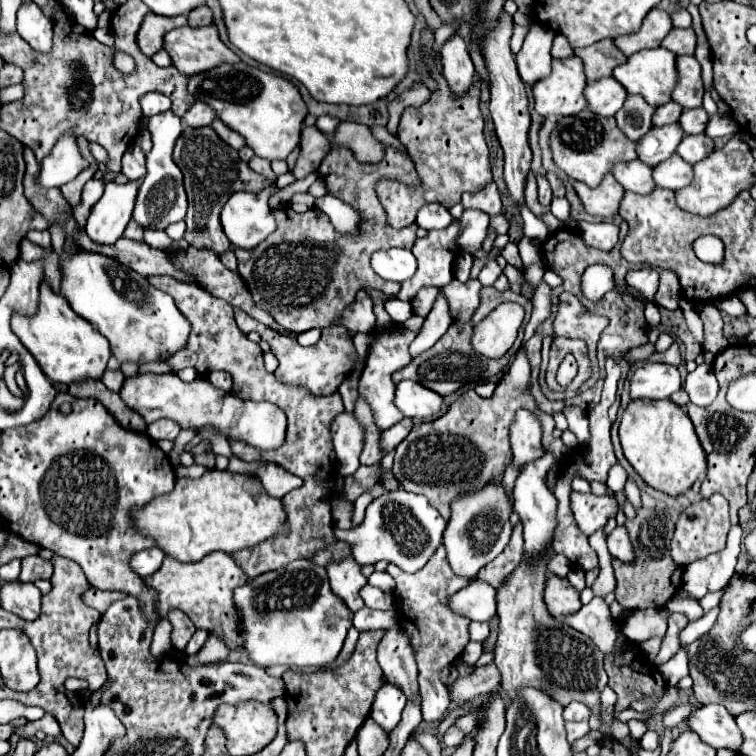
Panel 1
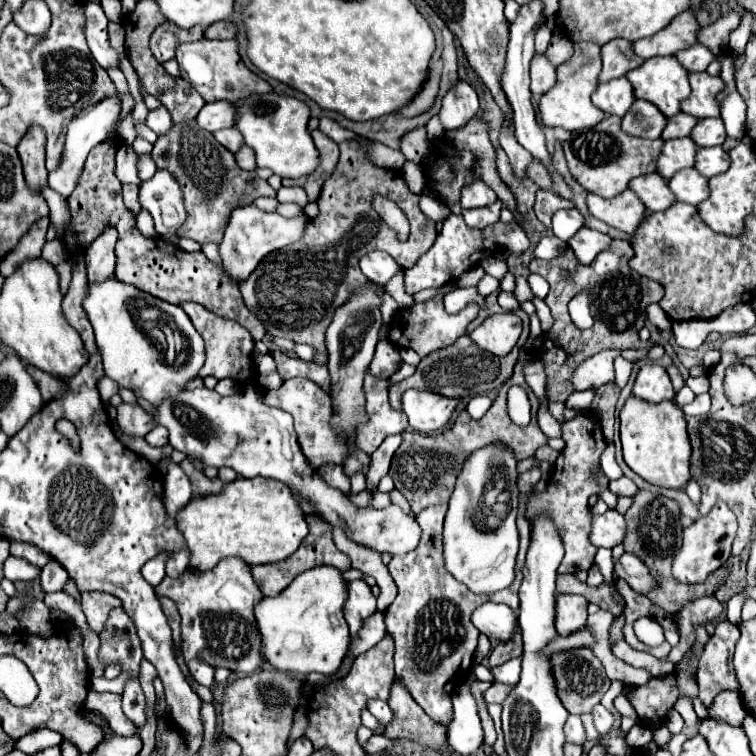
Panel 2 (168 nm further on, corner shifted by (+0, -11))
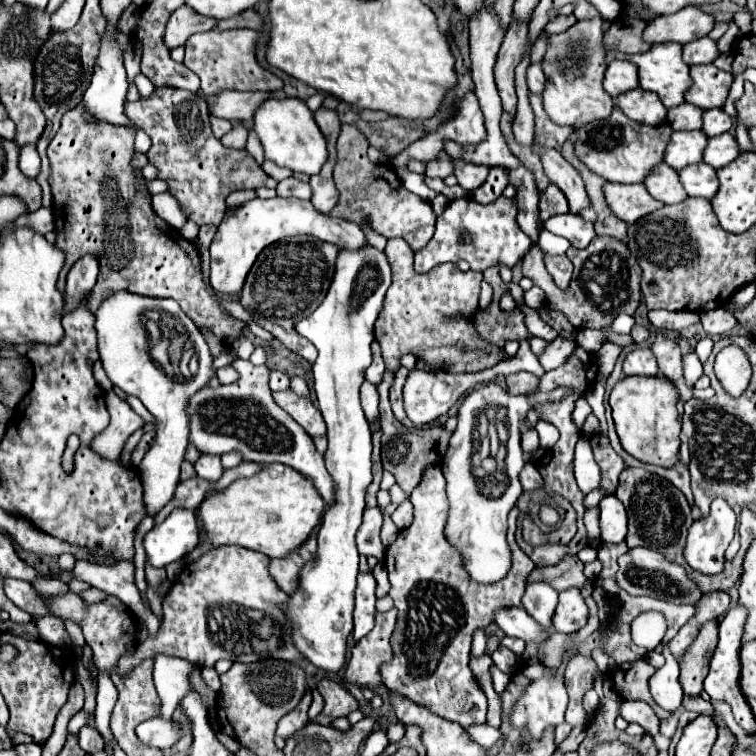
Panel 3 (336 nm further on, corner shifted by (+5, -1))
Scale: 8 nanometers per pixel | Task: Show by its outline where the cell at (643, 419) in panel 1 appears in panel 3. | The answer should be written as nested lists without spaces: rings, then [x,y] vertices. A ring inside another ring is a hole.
[[[625,377],[613,387],[609,405],[613,409],[617,435],[621,439],[623,449],[629,455],[633,455],[643,463],[659,465],[667,469],[679,461],[681,421],[675,407],[677,399],[679,393],[675,385],[659,377]]]

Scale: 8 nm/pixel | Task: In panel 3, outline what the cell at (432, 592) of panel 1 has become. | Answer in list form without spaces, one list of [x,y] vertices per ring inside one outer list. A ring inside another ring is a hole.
[[[433,465],[423,473],[423,481],[409,499],[415,507],[415,519],[407,529],[401,529],[395,543],[385,549],[385,565],[391,583],[389,595],[393,597],[399,615],[391,637],[393,661],[381,669],[383,683],[387,689],[401,693],[435,715],[463,727],[485,723],[487,697],[469,669],[469,651],[473,633],[491,623],[497,607],[521,605],[527,577],[535,569],[535,563],[515,543],[519,509],[511,509],[507,531],[509,547],[515,551],[515,567],[511,567],[511,573],[495,585],[473,585],[459,561],[459,555],[443,537],[447,497],[439,465]]]

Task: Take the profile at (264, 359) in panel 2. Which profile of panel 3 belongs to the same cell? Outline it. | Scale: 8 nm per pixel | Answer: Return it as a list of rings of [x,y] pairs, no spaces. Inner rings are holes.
[[[288,374],[290,378],[290,387],[297,393],[298,395],[307,396],[310,394],[308,385],[304,378],[299,377],[295,374]]]

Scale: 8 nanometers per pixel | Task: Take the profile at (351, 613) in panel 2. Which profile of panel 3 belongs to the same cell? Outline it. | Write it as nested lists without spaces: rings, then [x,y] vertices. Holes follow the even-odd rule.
[[[371,573],[357,575],[357,589],[355,589],[355,629],[353,641],[357,643],[367,631],[373,629],[375,619],[375,579]]]

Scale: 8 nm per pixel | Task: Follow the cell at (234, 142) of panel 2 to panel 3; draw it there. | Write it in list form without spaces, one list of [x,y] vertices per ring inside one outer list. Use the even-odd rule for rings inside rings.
[[[211,117],[211,127],[213,127],[213,135],[217,139],[221,139],[233,125],[231,121],[225,121],[225,119],[217,119],[217,117]]]

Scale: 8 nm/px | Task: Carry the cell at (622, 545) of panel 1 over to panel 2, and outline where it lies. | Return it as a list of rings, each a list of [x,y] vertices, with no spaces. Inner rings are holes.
[[[624,553],[616,563],[614,563],[614,573],[620,579],[626,579],[628,585],[638,591],[638,593],[648,593],[658,587],[656,579],[650,575],[648,567],[632,553]]]

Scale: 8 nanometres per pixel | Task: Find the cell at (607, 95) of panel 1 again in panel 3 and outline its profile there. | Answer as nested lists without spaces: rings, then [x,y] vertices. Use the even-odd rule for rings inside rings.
[[[619,59],[609,61],[605,69],[605,77],[603,77],[603,89],[613,99],[625,91],[635,89],[637,85],[639,85],[639,79],[637,79],[637,69],[633,63],[619,61]]]

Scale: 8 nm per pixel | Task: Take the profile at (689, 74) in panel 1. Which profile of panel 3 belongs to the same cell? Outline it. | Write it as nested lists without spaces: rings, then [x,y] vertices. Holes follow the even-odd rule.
[[[693,65],[691,67],[693,85],[685,93],[685,101],[701,109],[723,107],[733,75],[717,69],[715,65]]]

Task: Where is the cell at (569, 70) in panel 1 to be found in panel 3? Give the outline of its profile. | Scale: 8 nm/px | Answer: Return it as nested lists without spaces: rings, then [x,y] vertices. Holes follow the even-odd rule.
[[[595,17],[591,21],[577,21],[561,35],[549,37],[549,51],[543,59],[543,71],[547,75],[543,91],[543,109],[557,125],[587,125],[611,115],[613,101],[601,87],[605,69],[603,47],[603,21]]]

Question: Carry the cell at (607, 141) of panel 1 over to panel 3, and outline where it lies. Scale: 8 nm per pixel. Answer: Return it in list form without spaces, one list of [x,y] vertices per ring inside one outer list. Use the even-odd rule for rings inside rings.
[[[613,109],[613,113],[609,115],[609,119],[605,121],[597,121],[595,123],[587,123],[579,129],[575,129],[575,155],[579,161],[583,161],[593,173],[597,173],[599,177],[603,177],[605,181],[611,183],[641,183],[645,179],[645,175],[663,161],[663,153],[665,153],[665,145],[671,137],[671,125],[663,123],[657,127],[651,125],[641,125],[637,121],[631,121],[629,117],[625,117],[621,113],[621,109]]]

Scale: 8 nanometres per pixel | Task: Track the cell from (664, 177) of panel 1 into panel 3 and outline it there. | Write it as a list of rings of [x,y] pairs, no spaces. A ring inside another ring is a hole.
[[[707,163],[687,165],[679,171],[679,177],[681,177],[681,183],[683,183],[687,195],[691,195],[691,197],[711,199],[717,193],[719,181],[717,181],[715,169]]]

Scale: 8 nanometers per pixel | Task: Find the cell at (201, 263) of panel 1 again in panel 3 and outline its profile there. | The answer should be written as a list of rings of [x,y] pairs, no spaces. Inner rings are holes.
[[[81,105],[63,115],[61,127],[47,147],[51,161],[49,183],[53,189],[55,245],[65,253],[57,289],[64,294],[69,267],[85,253],[95,253],[101,257],[101,270],[87,300],[90,311],[95,311],[95,305],[115,289],[127,289],[147,297],[169,297],[181,305],[195,325],[211,329],[211,333],[223,337],[223,341],[235,341],[245,329],[245,323],[227,313],[213,295],[223,301],[239,301],[239,297],[209,289],[203,279],[197,247],[151,209],[145,179],[135,179],[129,167],[131,155],[135,153],[135,131],[125,125],[85,123],[83,117],[79,117],[79,109]]]

